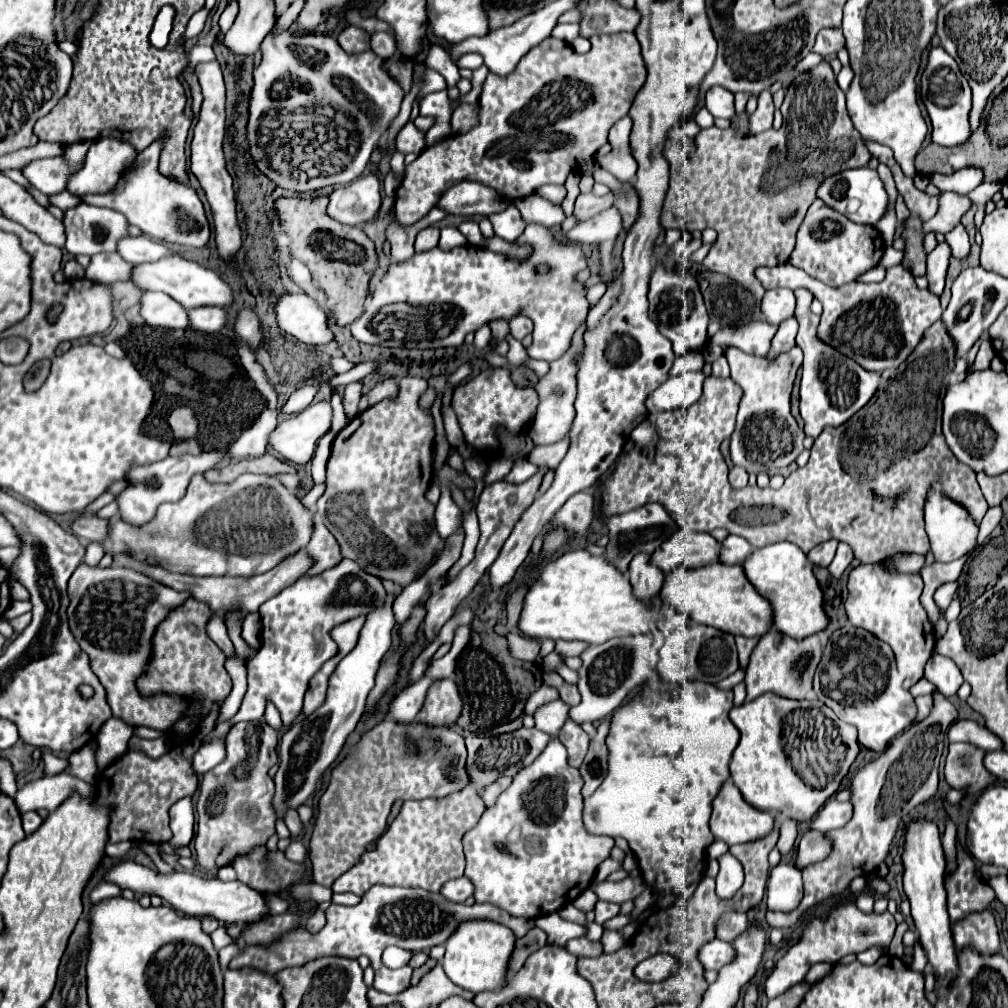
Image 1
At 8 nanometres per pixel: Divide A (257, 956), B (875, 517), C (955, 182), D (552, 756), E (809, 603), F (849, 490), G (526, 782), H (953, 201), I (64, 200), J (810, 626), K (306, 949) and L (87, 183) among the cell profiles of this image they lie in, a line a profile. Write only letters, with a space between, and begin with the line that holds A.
A K
B F
C
D G
E J
H
I
L

